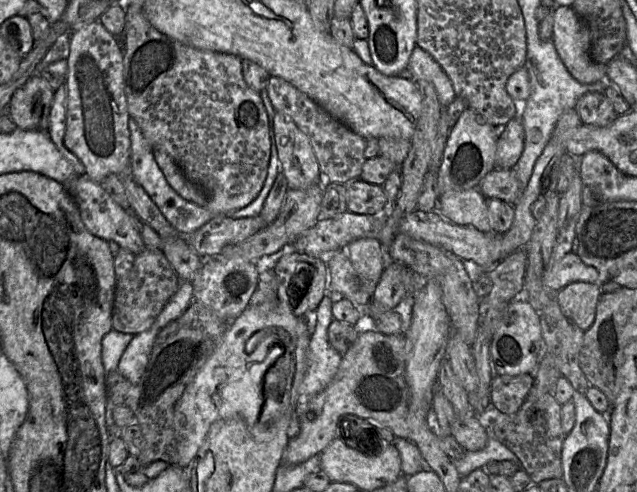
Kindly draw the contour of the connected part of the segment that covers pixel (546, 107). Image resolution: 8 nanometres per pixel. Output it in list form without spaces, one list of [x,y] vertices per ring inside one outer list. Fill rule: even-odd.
[[[535,18],[533,31],[526,30],[527,58],[525,67],[530,79],[530,95],[526,100],[522,122],[525,138],[523,152],[512,168],[521,190],[526,188],[534,170],[534,166],[546,145],[550,141],[560,116],[569,109],[574,109],[578,99],[587,92],[604,92],[606,82],[582,84],[567,70],[562,62],[555,45],[551,40],[542,40],[539,36],[539,22]]]

